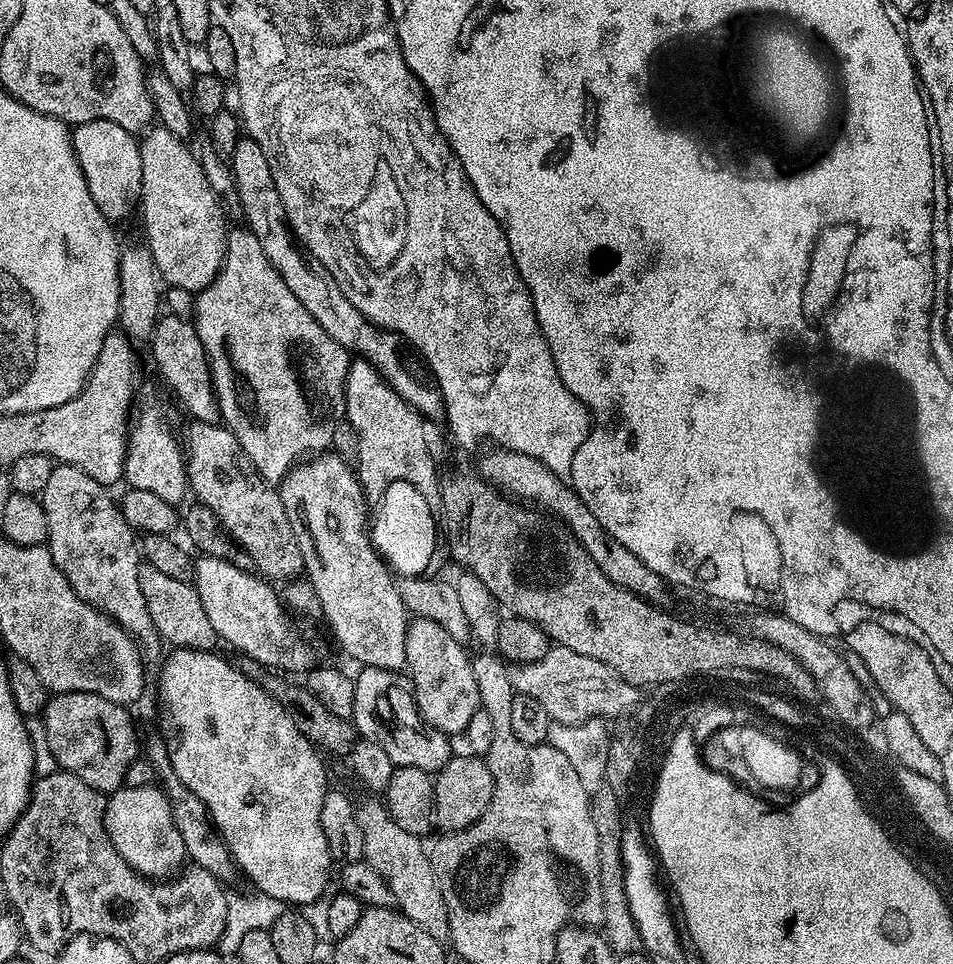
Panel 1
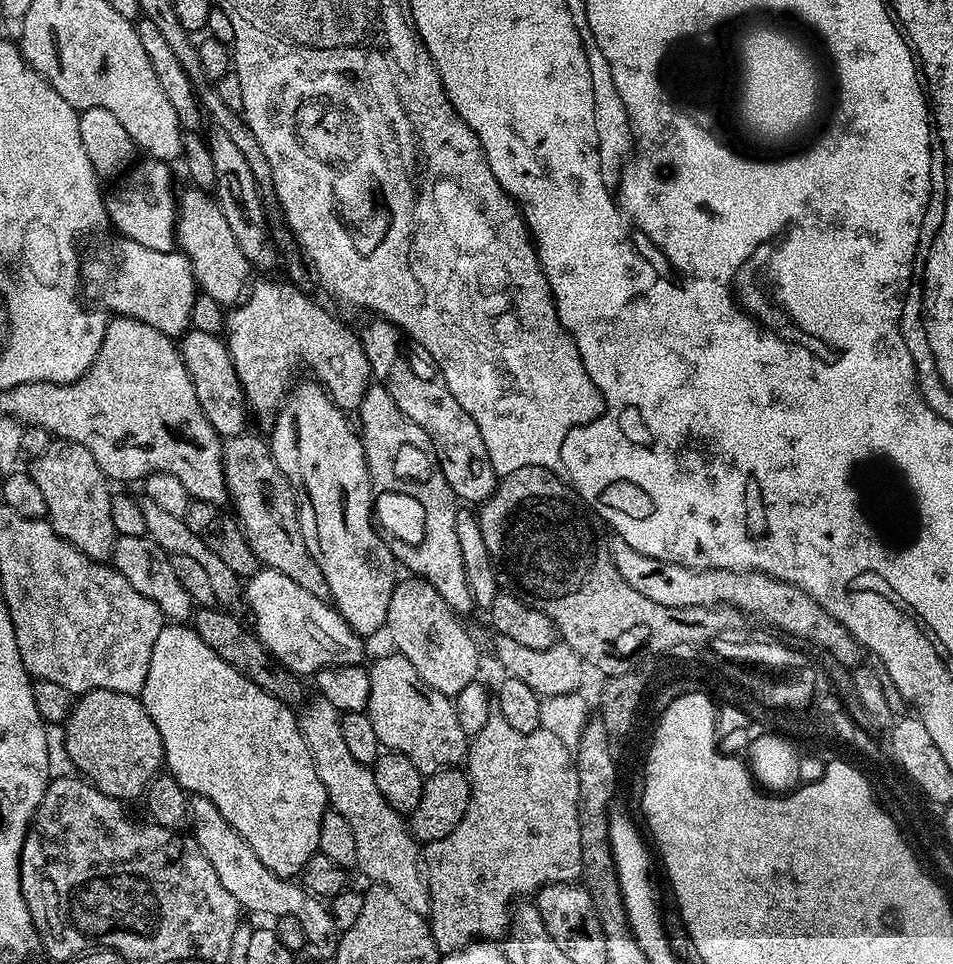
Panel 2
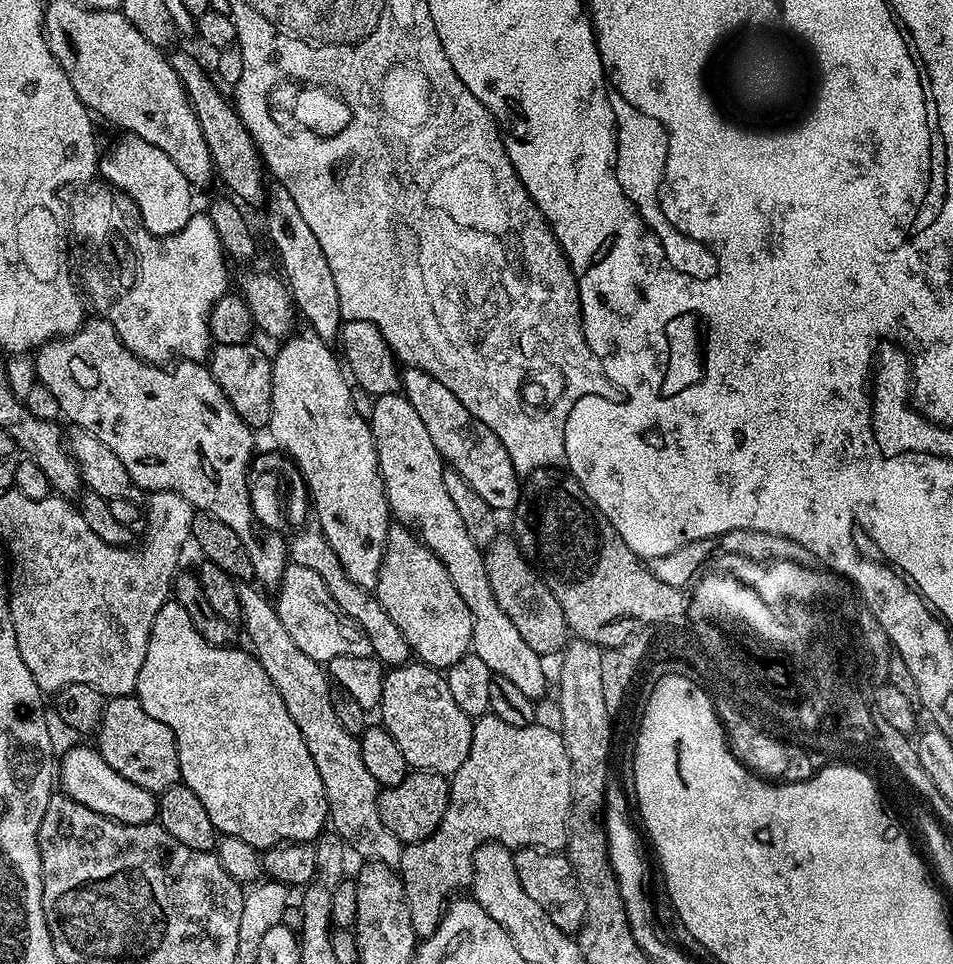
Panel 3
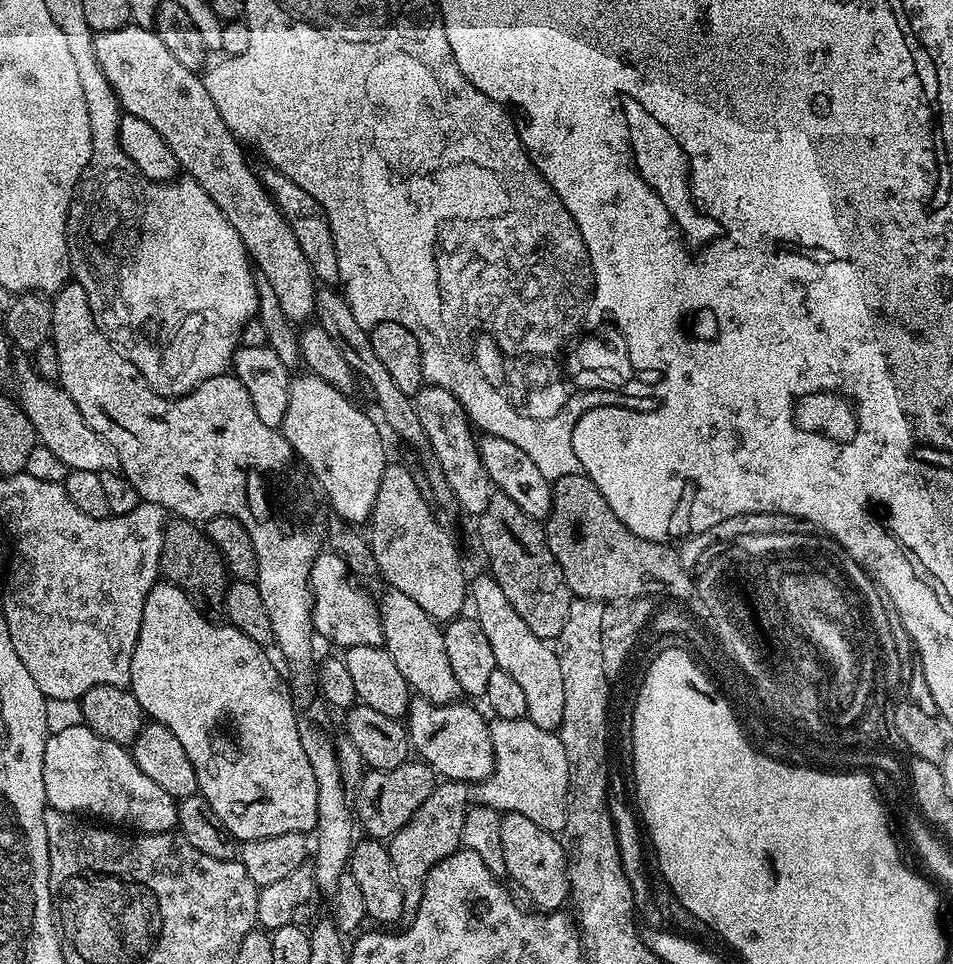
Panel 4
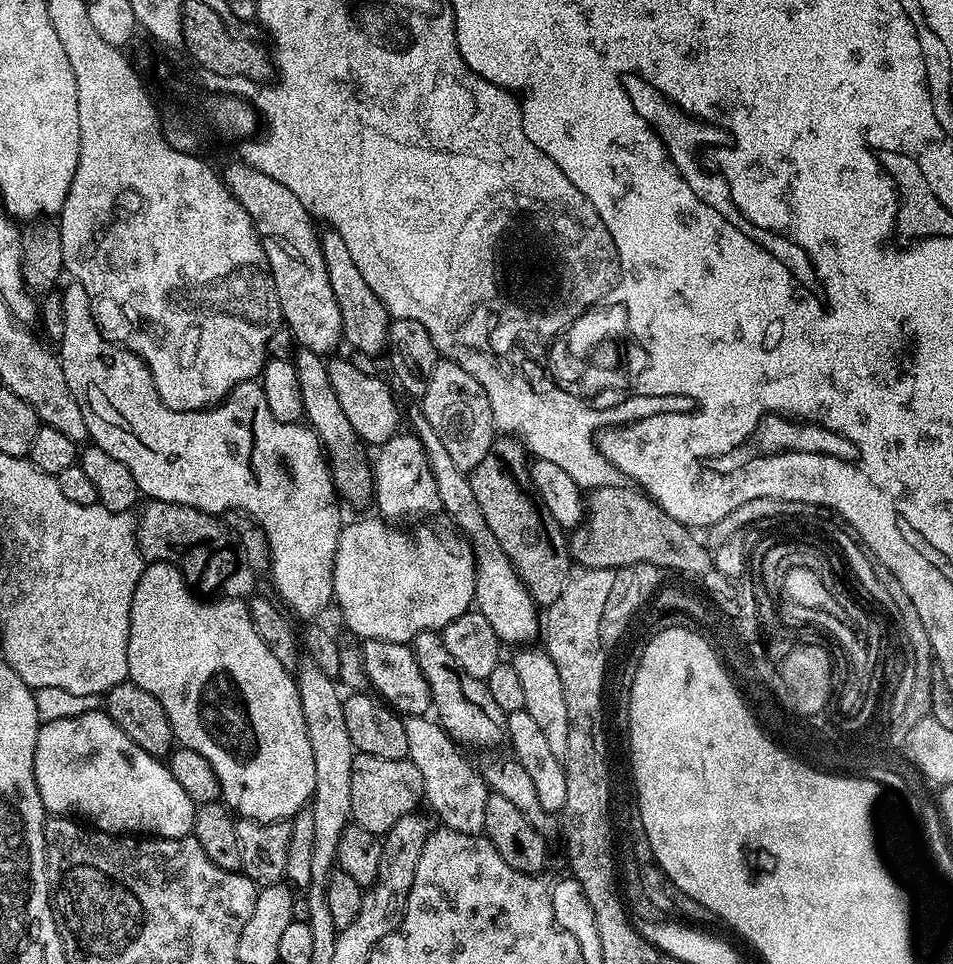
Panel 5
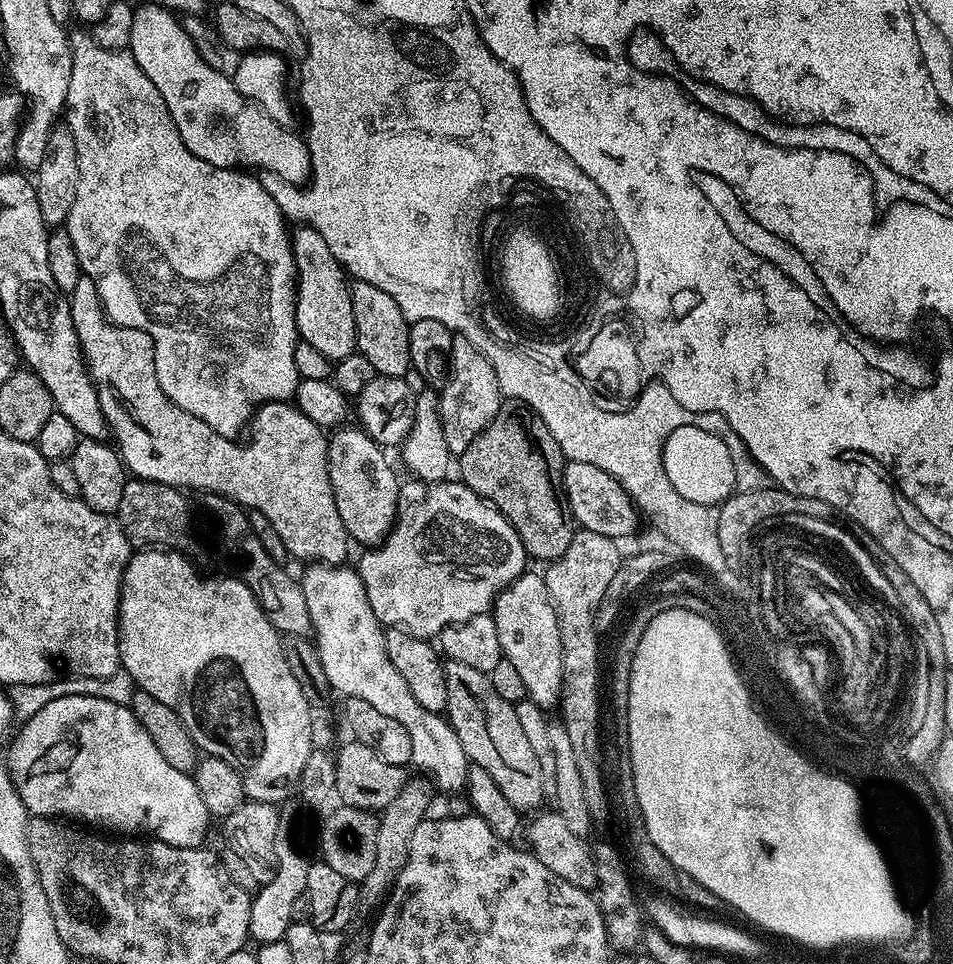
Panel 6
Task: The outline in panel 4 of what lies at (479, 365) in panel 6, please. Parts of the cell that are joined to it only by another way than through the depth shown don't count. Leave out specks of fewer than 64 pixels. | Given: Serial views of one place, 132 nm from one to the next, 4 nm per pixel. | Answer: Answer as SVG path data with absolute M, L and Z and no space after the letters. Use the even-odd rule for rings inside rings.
M425 383L416 392L414 403L418 418L422 422L422 430L428 439L430 455L438 462L454 494L456 508L469 512L472 518L479 518L486 506L490 506L494 489L491 478L486 474L486 466L482 466L478 436L466 410L450 390L437 384Z

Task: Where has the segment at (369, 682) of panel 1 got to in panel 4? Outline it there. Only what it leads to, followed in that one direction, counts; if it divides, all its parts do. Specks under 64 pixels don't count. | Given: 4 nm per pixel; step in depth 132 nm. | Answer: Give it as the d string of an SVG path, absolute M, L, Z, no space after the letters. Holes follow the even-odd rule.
M416 698L408 705L406 727L408 739L421 761L432 769L437 777L444 780L462 780L465 782L479 782L492 772L494 766L494 746L488 729L489 721L484 720L485 713L464 704L468 702L453 702L450 704L429 704L423 698Z

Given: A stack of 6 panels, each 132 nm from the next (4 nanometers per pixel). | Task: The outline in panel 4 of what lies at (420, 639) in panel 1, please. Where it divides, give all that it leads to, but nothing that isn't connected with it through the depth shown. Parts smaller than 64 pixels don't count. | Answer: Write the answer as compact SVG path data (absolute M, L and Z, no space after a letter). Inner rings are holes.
M392 463L385 467L370 517L372 557L377 573L388 579L385 580L387 587L402 590L402 594L418 602L430 618L447 622L465 611L470 588L466 576L464 580L460 552L451 534L432 517L433 505L422 488L421 492L410 469Z

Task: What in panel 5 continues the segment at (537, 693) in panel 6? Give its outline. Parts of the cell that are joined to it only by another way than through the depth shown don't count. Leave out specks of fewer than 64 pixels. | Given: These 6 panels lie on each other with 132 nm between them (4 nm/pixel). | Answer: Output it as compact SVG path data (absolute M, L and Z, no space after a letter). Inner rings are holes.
M416 410L410 428L426 450L426 458L430 462L430 470L438 486L438 498L443 515L448 515L456 523L455 531L472 546L472 555L476 558L475 607L486 618L486 622L494 626L494 634L498 634L498 638L505 645L531 645L535 641L532 639L535 636L537 639L542 632L541 613L536 601L524 591L510 558L506 558L502 546L498 546L498 538L490 534L490 526L486 526L486 518L478 506L478 498L474 494L469 473L458 470L458 465L450 458L446 446L442 446L442 438L438 438L438 434L434 434L434 426L426 422L423 411Z

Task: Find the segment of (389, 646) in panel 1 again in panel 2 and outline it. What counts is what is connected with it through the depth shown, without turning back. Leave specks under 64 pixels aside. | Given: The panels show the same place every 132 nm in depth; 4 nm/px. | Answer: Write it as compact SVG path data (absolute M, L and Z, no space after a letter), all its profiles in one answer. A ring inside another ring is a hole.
M297 383L285 395L276 418L270 425L271 450L278 470L286 476L297 494L302 538L305 539L306 550L310 550L314 562L318 562L322 578L326 578L326 586L332 595L331 603L357 636L369 638L388 623L390 594L394 594L398 583L398 561L388 548L388 540L381 535L374 523L374 489L368 473L364 442L357 429L348 424L345 409L338 407L319 383L311 383Z

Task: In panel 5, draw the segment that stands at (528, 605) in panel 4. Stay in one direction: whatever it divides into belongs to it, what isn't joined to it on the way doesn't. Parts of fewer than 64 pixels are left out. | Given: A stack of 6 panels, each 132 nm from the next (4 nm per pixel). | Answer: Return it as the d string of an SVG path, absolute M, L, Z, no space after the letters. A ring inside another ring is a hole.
M511 434L493 439L486 458L478 462L470 473L478 506L490 526L490 534L498 538L498 546L510 558L524 591L537 605L547 606L566 590L566 582L573 573L573 562L566 556L568 536L565 529L544 509L532 491L530 456L523 444Z

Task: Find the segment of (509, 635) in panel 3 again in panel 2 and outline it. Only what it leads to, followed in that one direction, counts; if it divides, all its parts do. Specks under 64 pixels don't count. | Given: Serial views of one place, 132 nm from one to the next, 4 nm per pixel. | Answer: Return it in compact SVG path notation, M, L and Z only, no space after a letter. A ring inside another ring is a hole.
M383 386L368 387L358 411L363 422L358 435L364 442L373 489L409 495L416 498L425 510L425 536L420 541L420 552L400 548L400 557L404 556L404 559L399 563L405 569L409 568L413 577L434 586L453 612L465 614L473 611L470 586L466 583L466 566L462 566L462 546L458 546L458 533L454 531L458 501L446 482L446 474L442 474L442 466L438 466L426 430L422 430L418 422L410 422L410 418L398 410L398 402L390 398Z

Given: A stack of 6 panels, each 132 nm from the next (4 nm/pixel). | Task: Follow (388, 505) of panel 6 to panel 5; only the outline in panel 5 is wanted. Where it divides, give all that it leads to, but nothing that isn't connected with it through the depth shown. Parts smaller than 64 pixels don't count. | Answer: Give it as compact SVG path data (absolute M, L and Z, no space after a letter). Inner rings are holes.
M297 347L291 362L298 374L298 388L302 390L304 420L316 433L316 437L320 440L320 446L326 453L337 493L345 501L347 501L346 499L353 500L356 504L362 503L363 500L371 501L374 496L372 493L372 466L369 457L364 457L363 450L365 451L365 449L362 447L360 437L350 426L350 421L346 419L342 405L334 395L334 386L330 386L328 360L314 354L314 350Z

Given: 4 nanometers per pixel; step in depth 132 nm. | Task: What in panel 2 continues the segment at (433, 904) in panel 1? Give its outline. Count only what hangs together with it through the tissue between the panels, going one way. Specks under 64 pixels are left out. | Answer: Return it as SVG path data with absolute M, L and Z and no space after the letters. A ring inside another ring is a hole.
M319 698L310 700L303 705L304 716L302 712L299 717L300 733L310 750L310 758L314 758L314 770L318 770L322 786L326 786L331 811L342 814L354 834L354 843L358 850L358 872L368 882L394 890L394 894L398 894L398 898L402 898L402 902L406 902L410 910L427 917L432 911L432 903L428 881L422 875L421 845L412 835L412 829L408 827L405 817L394 811L386 798L382 798L377 784L374 783L371 767L351 757L346 741L342 739L341 713L330 706L330 702Z

